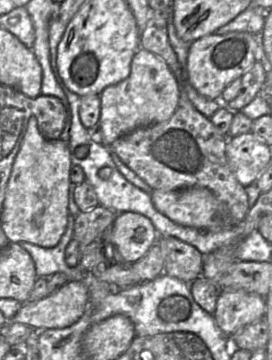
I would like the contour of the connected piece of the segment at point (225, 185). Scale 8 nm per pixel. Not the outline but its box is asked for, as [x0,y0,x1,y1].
[110,89,250,225]

